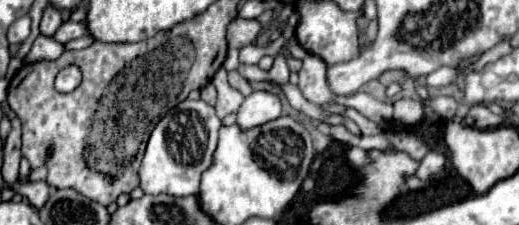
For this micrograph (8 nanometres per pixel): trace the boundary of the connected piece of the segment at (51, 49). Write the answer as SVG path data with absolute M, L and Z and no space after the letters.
M43 34L37 36L33 42L33 48L25 56L25 62L37 62L37 60L55 60L63 54L63 44L55 42L53 38L47 38Z

